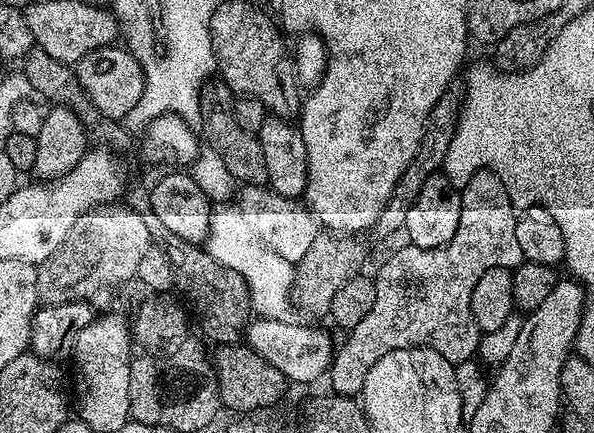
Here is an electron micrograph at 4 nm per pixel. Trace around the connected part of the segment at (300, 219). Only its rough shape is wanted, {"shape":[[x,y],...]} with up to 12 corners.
{"shape":[[243,185],[244,224],[276,256],[297,264],[320,233],[299,199]]}

